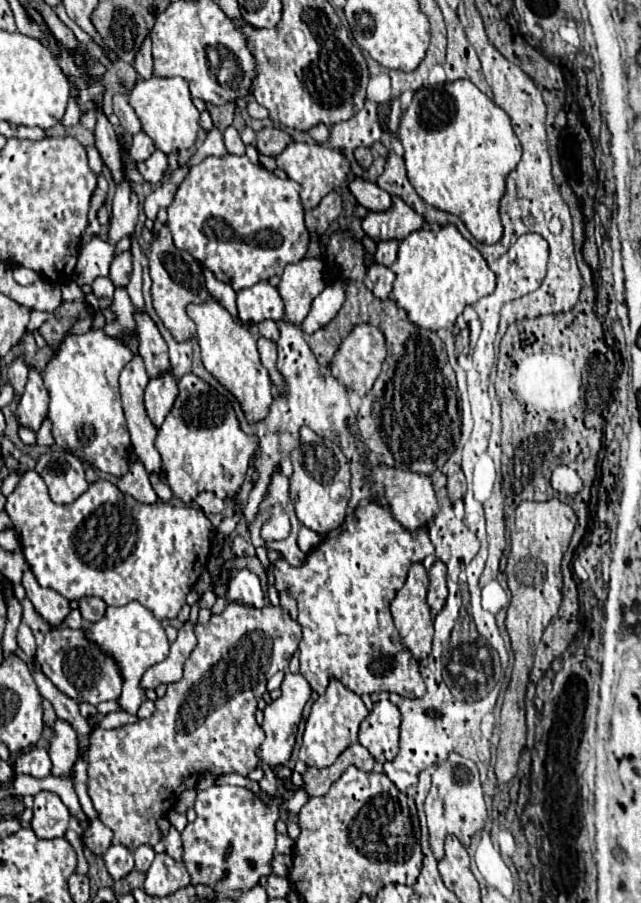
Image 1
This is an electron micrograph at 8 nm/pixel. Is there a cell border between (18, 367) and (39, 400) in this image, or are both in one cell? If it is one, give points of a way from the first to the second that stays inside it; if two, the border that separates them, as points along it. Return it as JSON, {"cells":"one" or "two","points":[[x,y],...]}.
{"cells":"two","points":[[17,397],[21,396],[21,393],[25,390],[25,385],[28,381],[28,374],[31,366]]}

